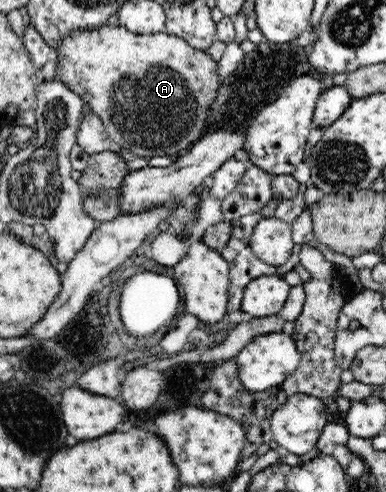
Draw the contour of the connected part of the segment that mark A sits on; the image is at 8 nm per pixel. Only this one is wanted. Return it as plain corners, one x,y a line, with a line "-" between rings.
107,25
100,30
67,36
56,55
60,61
57,79
83,98
87,109
102,119
109,137
135,157
161,155
176,158
187,152
201,137
221,85
219,64
210,54
167,32
141,35
123,27

